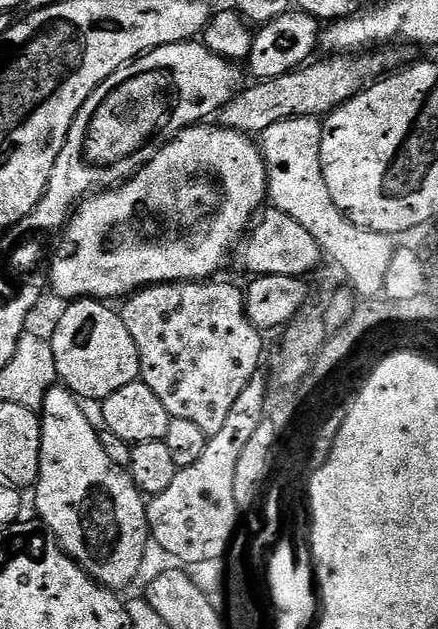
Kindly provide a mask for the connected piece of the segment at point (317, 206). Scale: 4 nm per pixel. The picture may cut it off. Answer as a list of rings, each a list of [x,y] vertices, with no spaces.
[[[296,116],[275,122],[260,133],[259,147],[269,183],[268,203],[295,218],[295,222],[319,242],[322,253],[345,271],[358,297],[381,296],[395,251],[394,237],[355,226],[355,222],[348,220],[343,210],[335,206],[335,198],[331,198],[331,190],[327,190],[321,173],[321,126],[322,121],[316,116]]]

